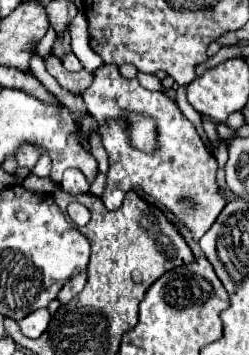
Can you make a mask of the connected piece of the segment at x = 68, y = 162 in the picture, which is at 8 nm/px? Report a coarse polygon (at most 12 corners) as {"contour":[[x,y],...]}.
{"contour":[[77,140],[53,152],[53,180],[67,168],[79,168],[93,184],[95,158]]}

